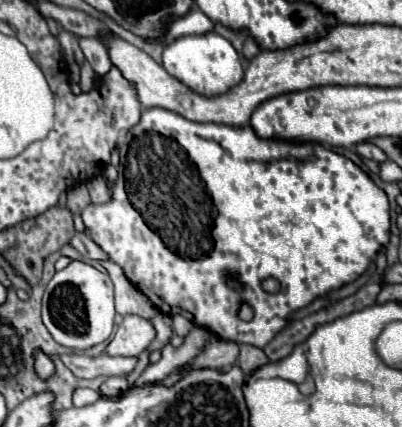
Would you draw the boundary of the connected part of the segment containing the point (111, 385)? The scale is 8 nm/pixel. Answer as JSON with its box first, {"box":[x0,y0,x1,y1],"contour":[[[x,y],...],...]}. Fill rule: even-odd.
{"box":[100,375,128,395],"contour":[[[116,375],[116,377],[108,377],[108,381],[100,387],[102,393],[106,395],[122,395],[128,391],[128,377],[126,375]]]}

